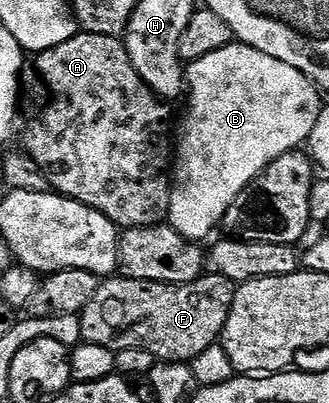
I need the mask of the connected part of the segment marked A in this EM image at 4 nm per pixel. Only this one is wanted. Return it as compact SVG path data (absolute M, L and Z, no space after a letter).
M76 31L69 42L61 42L49 50L38 53L34 57L35 72L39 75L39 88L47 97L43 105L35 112L35 117L27 124L27 152L32 164L43 174L43 179L54 191L70 200L81 202L101 214L105 214L120 230L129 228L148 228L151 224L160 223L171 211L171 185L173 183L173 140L167 137L167 119L171 112L166 103L152 92L151 87L137 74L133 62L127 53L126 43L118 36L93 34L92 32Z

